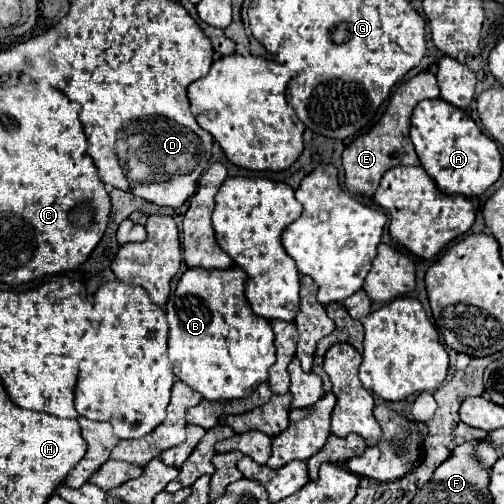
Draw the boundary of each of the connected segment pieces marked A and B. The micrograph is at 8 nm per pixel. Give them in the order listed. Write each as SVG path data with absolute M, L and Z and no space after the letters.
M442 98L422 100L414 108L410 140L416 148L422 168L446 194L460 194L468 198L480 196L500 178L502 156L498 144L484 136L464 110L444 102Z
M238 266L226 270L186 270L178 282L178 288L166 304L166 318L170 324L168 336L168 358L172 362L174 376L200 392L210 402L246 398L256 386L268 380L268 370L276 360L274 332L268 320L256 316L244 296L246 274Z

